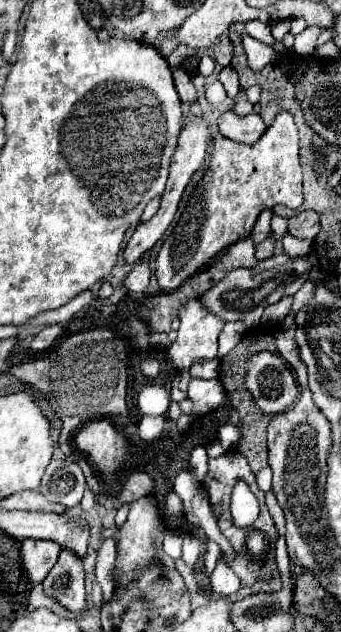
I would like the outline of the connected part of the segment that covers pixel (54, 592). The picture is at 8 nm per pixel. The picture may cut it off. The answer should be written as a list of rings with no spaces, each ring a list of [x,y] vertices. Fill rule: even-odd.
[[[63,549],[55,567],[43,581],[43,591],[65,609],[73,613],[85,613],[87,601],[85,601],[83,561],[77,555]]]

